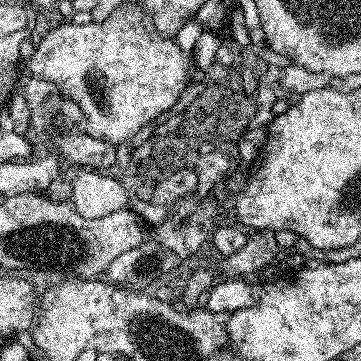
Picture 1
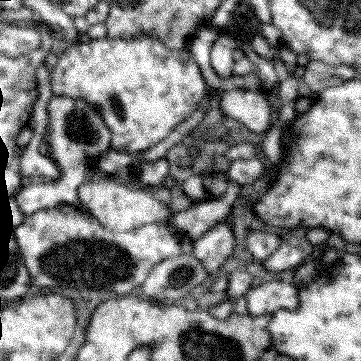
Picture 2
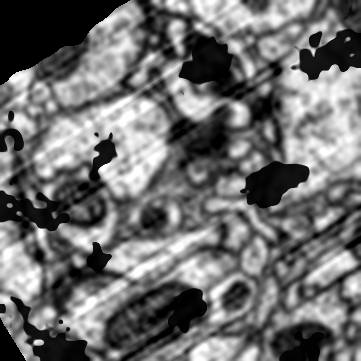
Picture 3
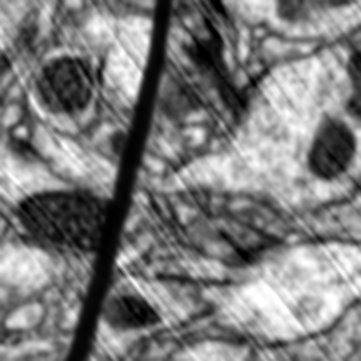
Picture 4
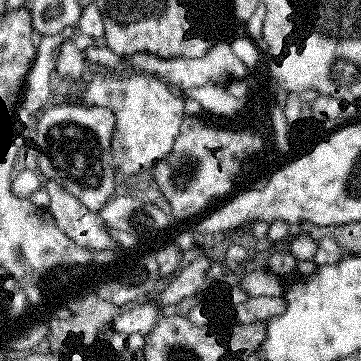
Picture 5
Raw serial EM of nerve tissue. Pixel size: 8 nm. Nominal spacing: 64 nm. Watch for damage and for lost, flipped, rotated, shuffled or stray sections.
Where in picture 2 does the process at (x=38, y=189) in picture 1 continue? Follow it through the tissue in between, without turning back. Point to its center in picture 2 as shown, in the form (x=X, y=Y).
(x=78, y=134)

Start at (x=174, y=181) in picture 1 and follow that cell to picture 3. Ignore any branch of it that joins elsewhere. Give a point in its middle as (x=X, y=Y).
(x=229, y=185)

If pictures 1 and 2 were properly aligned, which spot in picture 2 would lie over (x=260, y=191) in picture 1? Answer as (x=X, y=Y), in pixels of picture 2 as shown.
(x=289, y=191)

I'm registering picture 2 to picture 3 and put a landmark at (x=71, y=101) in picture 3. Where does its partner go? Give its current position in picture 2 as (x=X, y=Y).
(x=119, y=33)

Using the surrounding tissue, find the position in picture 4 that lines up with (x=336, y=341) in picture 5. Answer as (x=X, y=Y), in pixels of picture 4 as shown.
(x=308, y=321)

